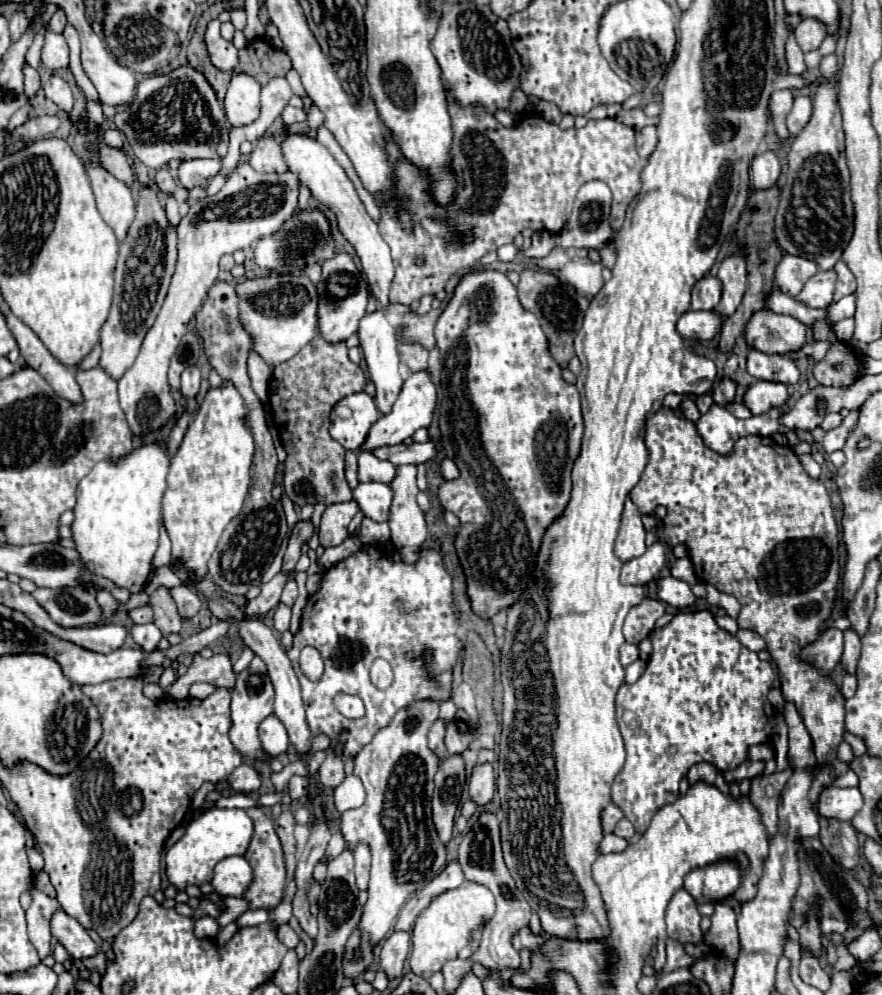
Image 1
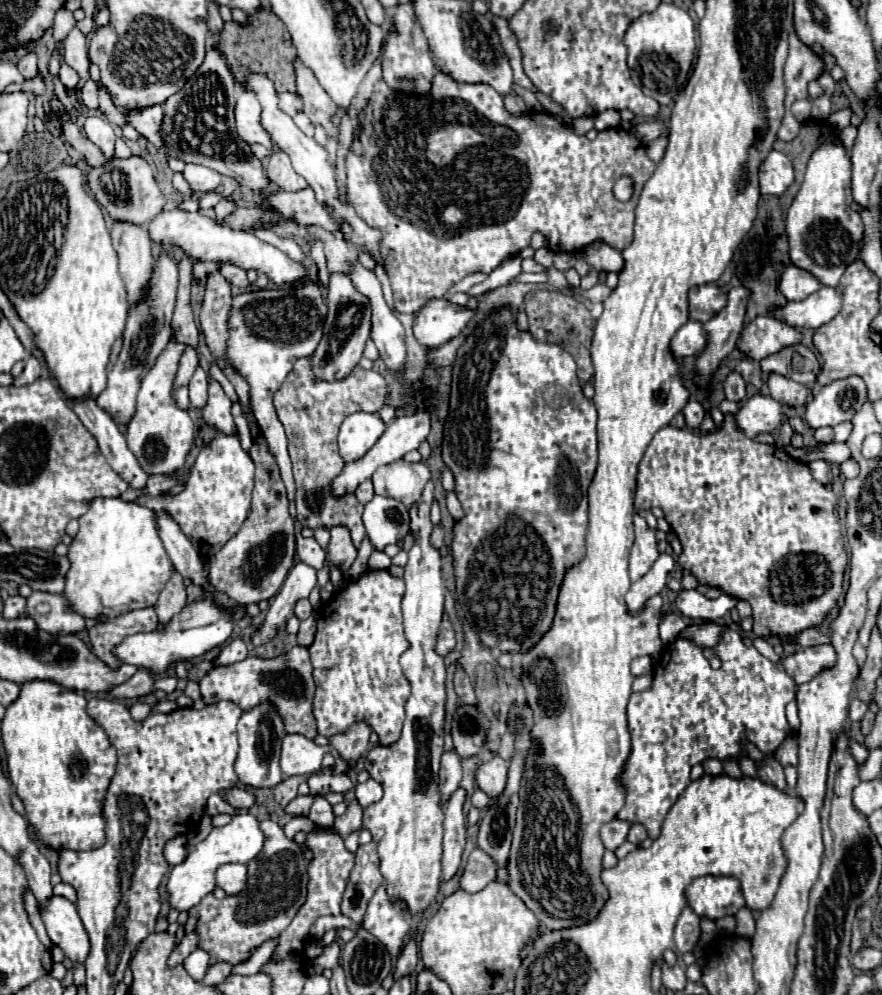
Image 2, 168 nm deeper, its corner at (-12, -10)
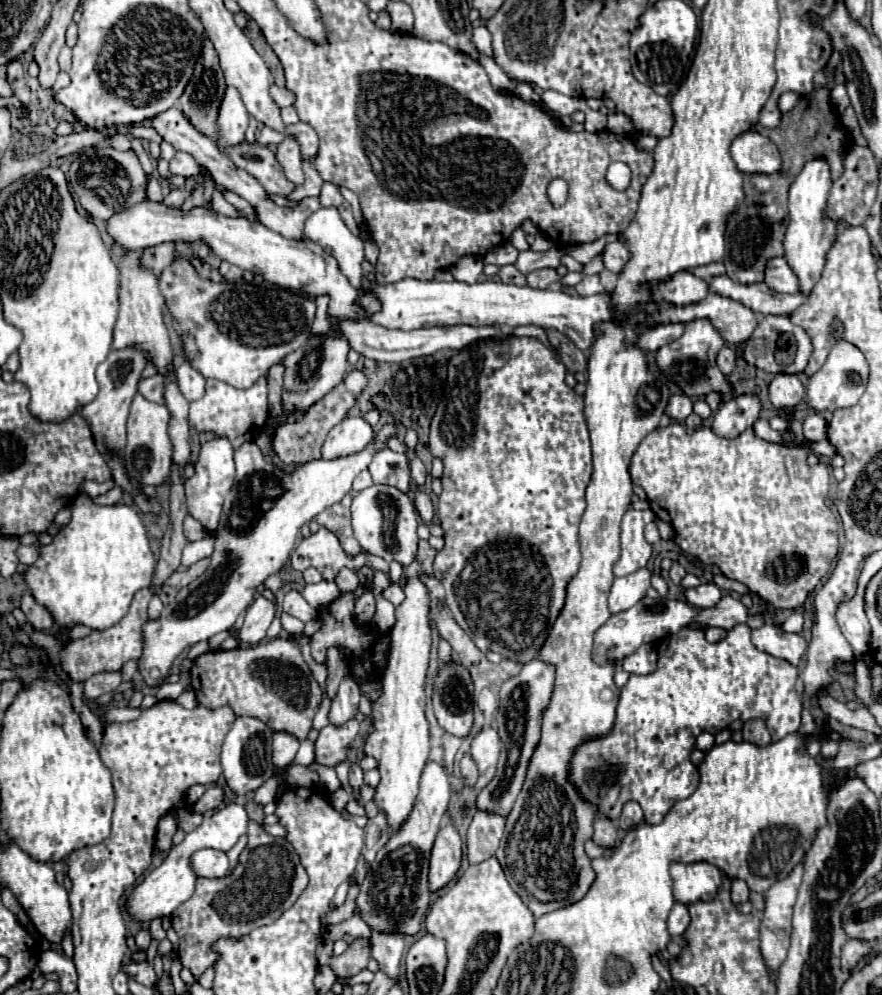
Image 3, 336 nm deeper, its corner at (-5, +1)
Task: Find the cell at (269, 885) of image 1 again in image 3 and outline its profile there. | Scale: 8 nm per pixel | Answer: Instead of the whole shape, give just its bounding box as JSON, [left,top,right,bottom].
[171,821,307,977]

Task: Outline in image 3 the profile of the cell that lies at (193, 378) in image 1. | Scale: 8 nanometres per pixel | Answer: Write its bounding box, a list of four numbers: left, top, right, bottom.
[177,361,205,401]

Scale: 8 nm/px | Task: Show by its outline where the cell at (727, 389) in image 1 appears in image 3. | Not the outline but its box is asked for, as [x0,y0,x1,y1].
[717,345,735,375]

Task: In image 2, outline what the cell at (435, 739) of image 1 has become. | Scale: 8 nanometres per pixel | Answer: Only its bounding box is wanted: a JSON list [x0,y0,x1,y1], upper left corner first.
[440,750,462,800]

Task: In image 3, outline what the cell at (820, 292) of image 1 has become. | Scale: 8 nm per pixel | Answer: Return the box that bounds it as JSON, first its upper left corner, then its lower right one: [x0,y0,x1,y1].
[709,275,807,315]

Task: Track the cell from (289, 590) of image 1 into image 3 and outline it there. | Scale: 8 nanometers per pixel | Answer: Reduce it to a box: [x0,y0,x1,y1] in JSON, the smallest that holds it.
[281,591,317,623]

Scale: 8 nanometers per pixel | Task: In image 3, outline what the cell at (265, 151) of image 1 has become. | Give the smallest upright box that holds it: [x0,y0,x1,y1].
[277,137,303,185]

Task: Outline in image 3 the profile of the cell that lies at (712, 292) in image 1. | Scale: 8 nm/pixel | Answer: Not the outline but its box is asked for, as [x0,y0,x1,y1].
[653,271,709,305]

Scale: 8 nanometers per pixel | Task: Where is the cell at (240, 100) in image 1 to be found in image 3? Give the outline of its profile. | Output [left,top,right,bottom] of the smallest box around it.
[217,87,249,149]

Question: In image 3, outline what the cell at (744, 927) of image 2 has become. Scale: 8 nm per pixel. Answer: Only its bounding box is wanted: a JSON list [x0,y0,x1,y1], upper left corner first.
[731,879,749,905]

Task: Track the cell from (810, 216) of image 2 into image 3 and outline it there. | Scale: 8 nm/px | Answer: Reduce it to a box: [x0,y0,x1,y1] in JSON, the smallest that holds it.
[783,159,837,295]

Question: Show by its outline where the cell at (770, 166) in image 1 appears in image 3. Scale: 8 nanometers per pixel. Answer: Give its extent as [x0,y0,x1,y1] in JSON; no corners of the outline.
[731,131,781,173]

